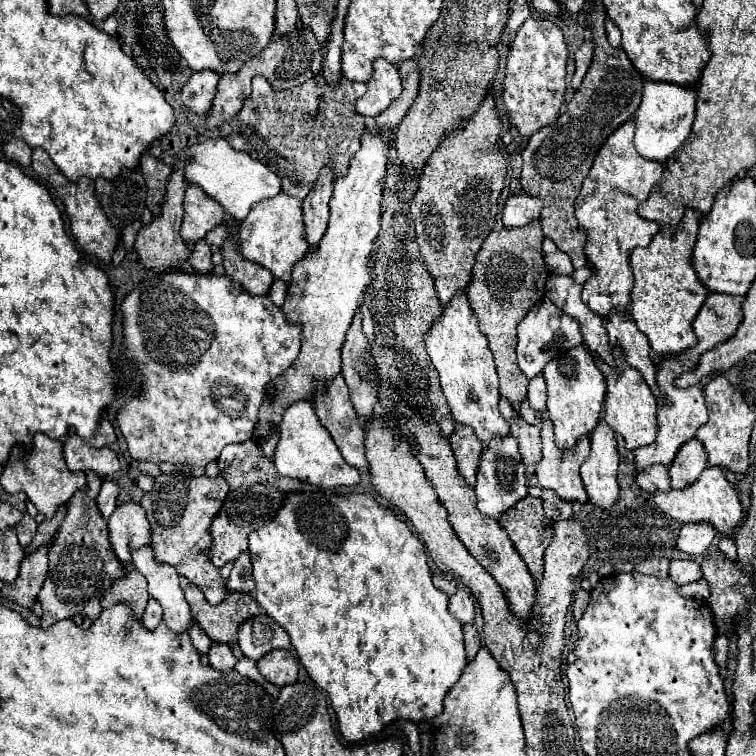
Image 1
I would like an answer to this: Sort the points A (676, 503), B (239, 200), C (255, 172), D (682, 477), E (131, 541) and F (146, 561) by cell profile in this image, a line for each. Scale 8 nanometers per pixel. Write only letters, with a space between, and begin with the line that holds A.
A
B C
D
E
F

